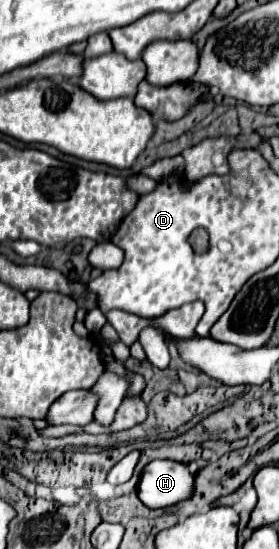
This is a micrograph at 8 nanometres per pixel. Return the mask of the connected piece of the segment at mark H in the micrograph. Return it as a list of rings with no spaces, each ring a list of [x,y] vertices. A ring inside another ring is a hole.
[[[154,460],[144,468],[138,496],[148,508],[166,508],[188,500],[194,490],[194,476],[188,466],[174,460]]]

